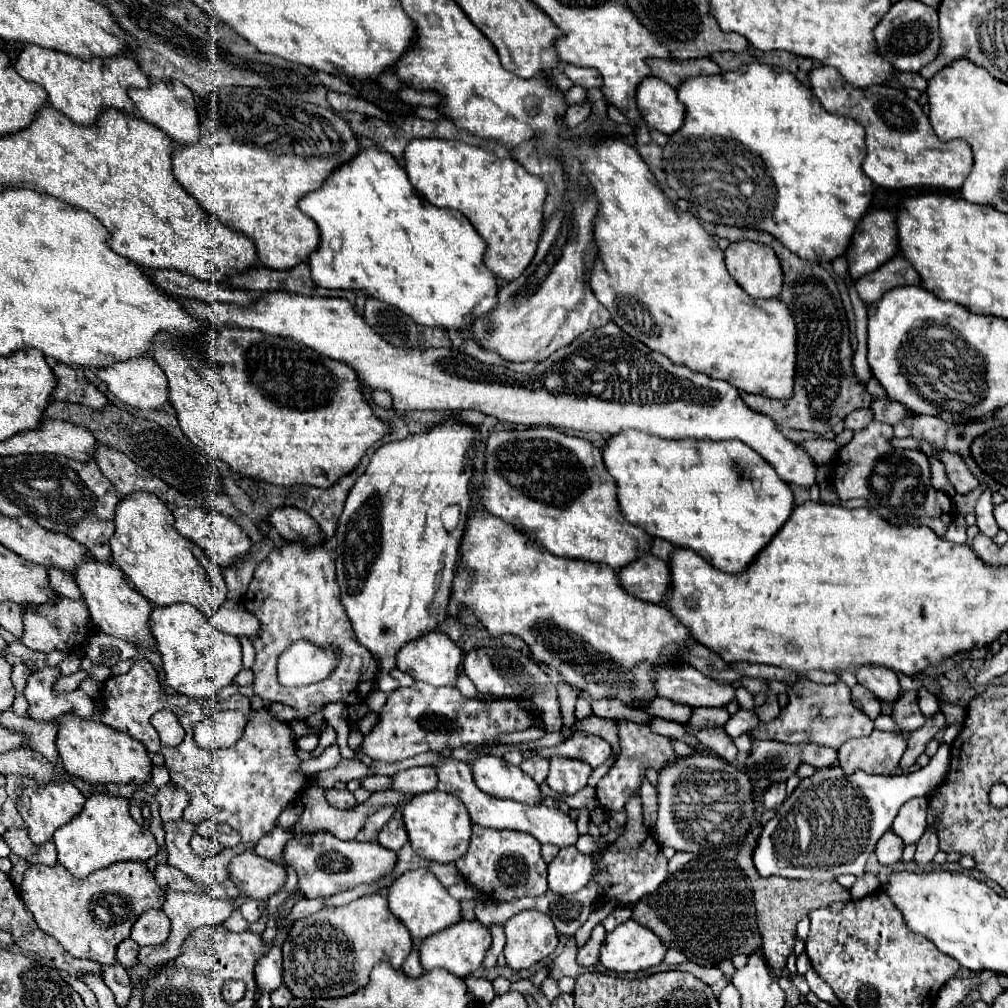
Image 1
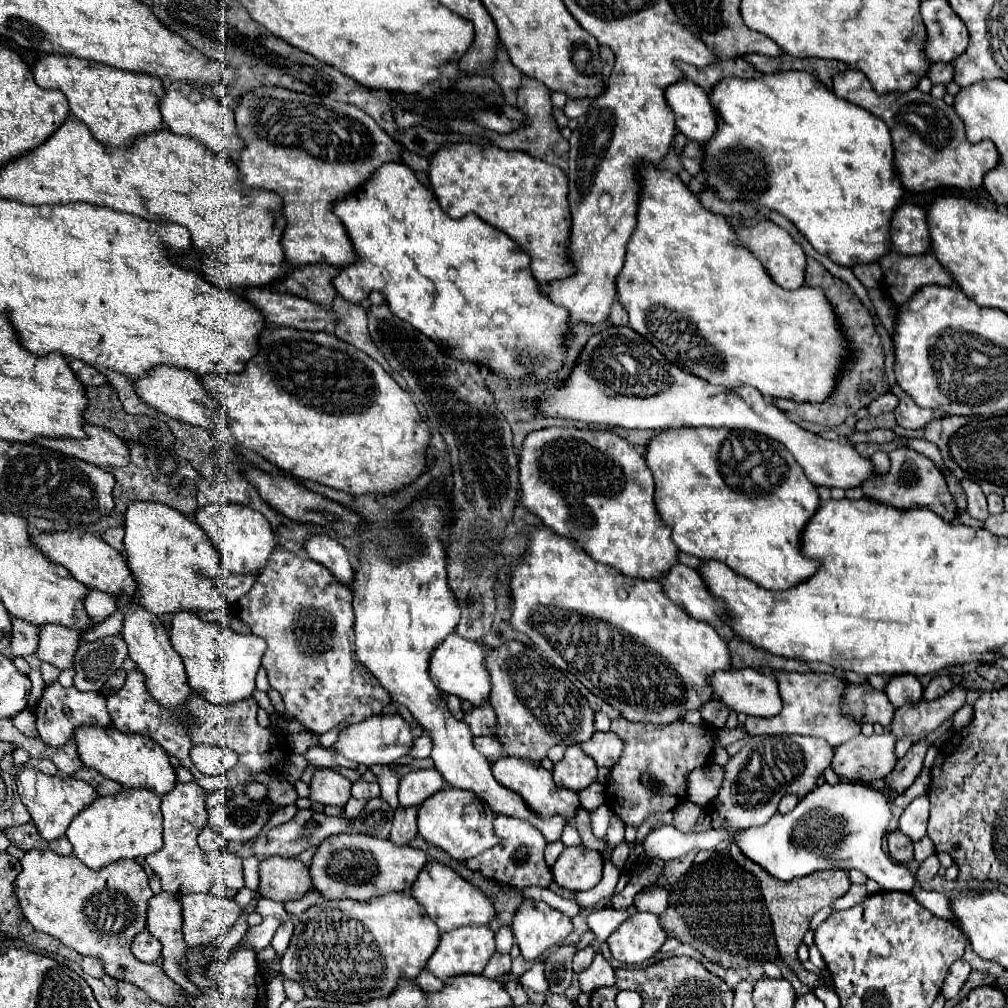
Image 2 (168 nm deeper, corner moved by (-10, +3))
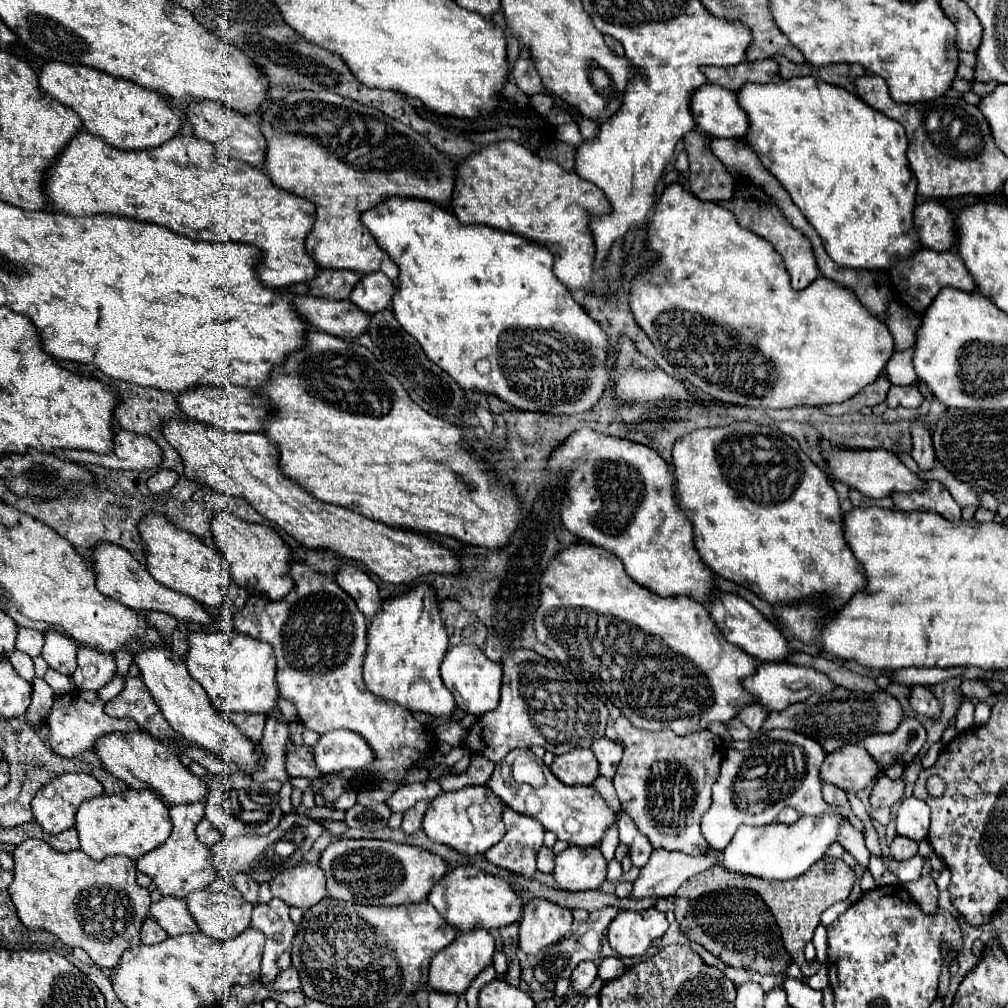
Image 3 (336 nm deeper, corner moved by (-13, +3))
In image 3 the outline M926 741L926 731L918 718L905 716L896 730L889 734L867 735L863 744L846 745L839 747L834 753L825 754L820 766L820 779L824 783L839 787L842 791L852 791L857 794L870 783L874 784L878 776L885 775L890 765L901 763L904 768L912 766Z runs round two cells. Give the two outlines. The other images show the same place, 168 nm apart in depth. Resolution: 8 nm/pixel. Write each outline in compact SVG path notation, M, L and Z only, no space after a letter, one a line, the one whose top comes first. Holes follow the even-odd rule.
M905 716L902 722L898 724L896 730L891 731L889 734L867 735L863 740L863 746L876 764L879 765L879 776L883 776L886 769L890 765L894 765L894 763L901 763L904 768L912 766L915 761L914 759L916 759L926 741L926 731L923 729L918 718Z
M863 744L839 747L834 753L825 754L820 766L820 779L842 791L858 793L879 776L879 765L869 755Z

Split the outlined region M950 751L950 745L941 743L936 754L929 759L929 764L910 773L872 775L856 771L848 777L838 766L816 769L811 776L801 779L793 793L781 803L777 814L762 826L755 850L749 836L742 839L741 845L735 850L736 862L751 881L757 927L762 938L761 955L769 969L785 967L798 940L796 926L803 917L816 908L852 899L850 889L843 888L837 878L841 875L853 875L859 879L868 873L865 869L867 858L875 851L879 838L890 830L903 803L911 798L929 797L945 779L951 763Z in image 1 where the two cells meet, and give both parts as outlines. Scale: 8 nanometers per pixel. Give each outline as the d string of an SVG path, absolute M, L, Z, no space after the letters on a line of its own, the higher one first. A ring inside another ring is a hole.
M941 743L936 754L929 759L929 764L910 773L872 775L856 771L848 777L838 766L816 769L811 776L801 779L793 793L781 803L777 814L762 826L752 854L757 873L762 877L776 876L798 881L836 880L841 875L853 875L857 879L864 877L868 873L865 864L869 854L875 851L879 838L890 830L903 803L911 798L929 797L945 779L951 763L950 751L950 745Z
M749 836L742 839L741 845L735 850L736 862L751 881L757 927L762 938L761 955L764 957L769 969L782 969L785 967L791 952L794 952L793 947L796 944L796 940L798 940L795 933L798 922L812 912L812 910L816 910L816 908L845 902L852 899L852 896L850 889L843 888L837 882L837 879L828 881L798 881L776 876L760 876L753 865L753 846L751 844L753 844L753 840Z

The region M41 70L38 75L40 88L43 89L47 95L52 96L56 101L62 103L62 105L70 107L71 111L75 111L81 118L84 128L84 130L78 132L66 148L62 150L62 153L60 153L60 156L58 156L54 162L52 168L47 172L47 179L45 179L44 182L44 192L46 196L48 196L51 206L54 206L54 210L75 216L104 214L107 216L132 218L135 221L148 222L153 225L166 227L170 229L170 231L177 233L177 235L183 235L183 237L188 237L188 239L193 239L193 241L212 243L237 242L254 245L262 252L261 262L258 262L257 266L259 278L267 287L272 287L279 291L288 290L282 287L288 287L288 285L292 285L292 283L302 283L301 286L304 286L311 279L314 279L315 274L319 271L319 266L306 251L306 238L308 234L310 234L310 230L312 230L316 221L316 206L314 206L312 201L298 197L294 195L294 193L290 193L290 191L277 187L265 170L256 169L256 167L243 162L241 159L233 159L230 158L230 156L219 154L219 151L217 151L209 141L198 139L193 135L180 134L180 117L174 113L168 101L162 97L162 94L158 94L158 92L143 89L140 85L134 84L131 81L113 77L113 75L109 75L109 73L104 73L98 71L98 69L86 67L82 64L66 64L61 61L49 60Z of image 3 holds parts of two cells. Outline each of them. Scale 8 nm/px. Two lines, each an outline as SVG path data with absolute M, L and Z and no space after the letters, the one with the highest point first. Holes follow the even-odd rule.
M49 60L39 76L40 88L81 118L83 128L121 151L155 149L180 133L181 120L162 94L82 64Z
M84 129L73 137L66 148L62 150L62 153L60 153L60 156L58 156L52 168L47 172L47 179L45 179L44 182L44 192L46 196L48 196L49 203L51 203L51 206L54 206L54 210L57 210L57 212L64 212L75 216L104 214L107 216L132 218L135 221L148 222L153 225L166 227L170 229L170 231L177 233L177 235L183 235L183 237L188 237L188 239L193 239L193 241L212 243L237 242L254 245L262 252L261 262L258 262L257 266L259 278L267 287L272 287L279 291L288 290L282 287L288 287L288 285L292 285L292 283L302 283L301 286L304 286L311 279L314 279L315 274L319 271L318 264L314 262L314 259L312 259L306 251L306 238L308 234L310 234L310 230L312 230L316 221L316 206L314 206L314 203L309 199L298 197L294 195L294 193L290 193L290 191L277 187L265 170L256 169L256 167L243 162L241 159L233 159L230 158L230 156L219 154L219 151L215 149L212 143L198 139L193 135L183 135L179 133L176 134L173 139L163 143L163 145L155 147L155 149L128 152L108 145L103 139L99 139Z

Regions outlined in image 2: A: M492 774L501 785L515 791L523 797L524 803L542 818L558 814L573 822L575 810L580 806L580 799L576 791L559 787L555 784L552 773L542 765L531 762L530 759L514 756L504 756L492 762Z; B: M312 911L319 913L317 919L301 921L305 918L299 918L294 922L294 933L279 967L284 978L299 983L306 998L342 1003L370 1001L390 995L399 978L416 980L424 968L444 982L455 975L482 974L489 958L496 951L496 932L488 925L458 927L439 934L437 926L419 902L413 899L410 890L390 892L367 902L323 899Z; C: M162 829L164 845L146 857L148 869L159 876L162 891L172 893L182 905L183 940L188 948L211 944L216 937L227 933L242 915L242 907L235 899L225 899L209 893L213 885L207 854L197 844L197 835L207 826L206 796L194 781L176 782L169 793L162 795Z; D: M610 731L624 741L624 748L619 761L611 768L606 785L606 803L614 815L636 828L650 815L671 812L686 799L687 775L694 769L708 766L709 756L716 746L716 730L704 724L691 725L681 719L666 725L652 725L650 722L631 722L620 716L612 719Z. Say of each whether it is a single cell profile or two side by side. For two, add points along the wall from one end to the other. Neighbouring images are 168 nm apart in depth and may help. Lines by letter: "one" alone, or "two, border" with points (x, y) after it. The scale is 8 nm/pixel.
A: one
B: two, border (440, 934), (438, 943), (426, 962), (426, 967)
C: two, border (208, 893), (190, 892), (181, 894), (179, 897)
D: one

